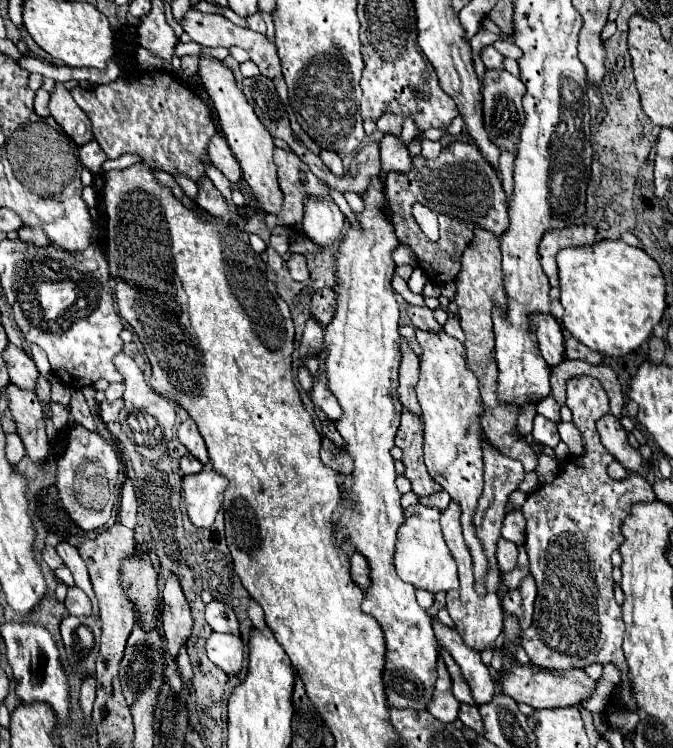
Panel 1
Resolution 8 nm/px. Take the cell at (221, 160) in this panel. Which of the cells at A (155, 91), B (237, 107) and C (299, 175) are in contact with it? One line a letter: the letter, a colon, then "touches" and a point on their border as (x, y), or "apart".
A: touches (207, 147)
B: touches (230, 148)
C: apart

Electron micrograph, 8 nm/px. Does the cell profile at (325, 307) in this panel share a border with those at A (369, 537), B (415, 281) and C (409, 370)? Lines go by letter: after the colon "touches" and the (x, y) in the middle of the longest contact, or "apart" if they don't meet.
A: touches (335, 308)
B: apart
C: apart

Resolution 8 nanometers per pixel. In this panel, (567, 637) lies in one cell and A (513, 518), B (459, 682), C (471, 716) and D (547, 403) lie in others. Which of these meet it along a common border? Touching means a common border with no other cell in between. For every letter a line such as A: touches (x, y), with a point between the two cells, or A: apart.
A: touches (525, 525)
B: apart
C: apart
D: touches (559, 414)

